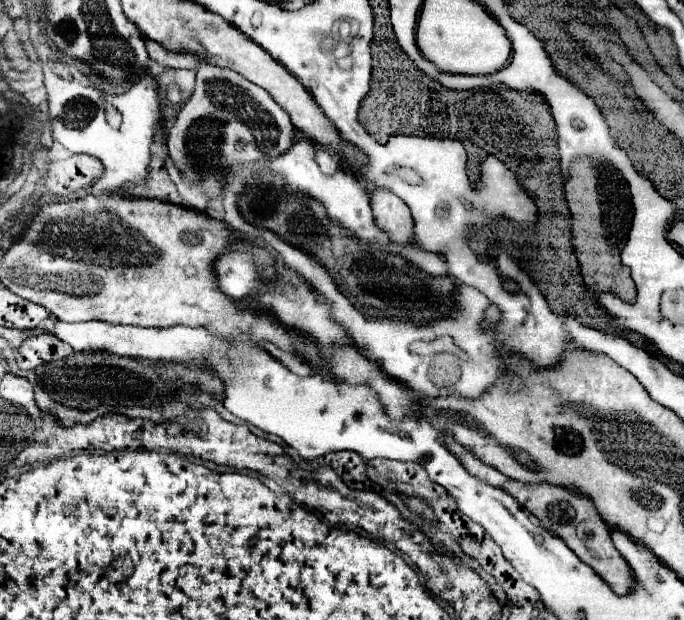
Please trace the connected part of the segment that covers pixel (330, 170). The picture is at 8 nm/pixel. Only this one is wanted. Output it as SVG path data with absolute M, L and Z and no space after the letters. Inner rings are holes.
M318 148L318 150L314 152L314 158L316 158L316 162L318 162L322 174L326 174L326 176L332 176L334 172L340 170L338 158L336 158L332 152L328 152L326 148Z

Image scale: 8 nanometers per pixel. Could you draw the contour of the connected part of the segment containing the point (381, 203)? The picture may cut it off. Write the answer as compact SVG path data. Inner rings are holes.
M376 188L370 192L370 206L376 226L388 234L390 242L398 246L414 246L414 222L410 208L390 190Z

